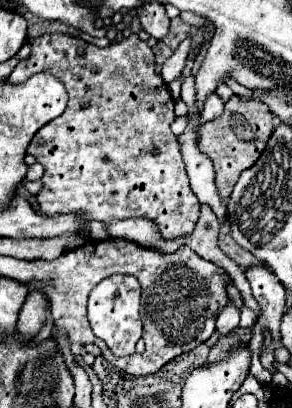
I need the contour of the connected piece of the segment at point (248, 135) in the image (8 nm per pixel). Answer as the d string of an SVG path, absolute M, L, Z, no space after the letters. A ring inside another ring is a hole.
M233 96L225 104L223 116L203 124L199 146L213 160L215 174L217 174L217 188L219 188L221 198L231 196L231 190L233 190L235 182L239 180L239 174L243 170L251 168L259 160L271 134L273 134L273 116L271 116L271 112L267 112L267 108L263 108L259 104L259 100L255 100L255 96L249 102L241 102L239 96Z

